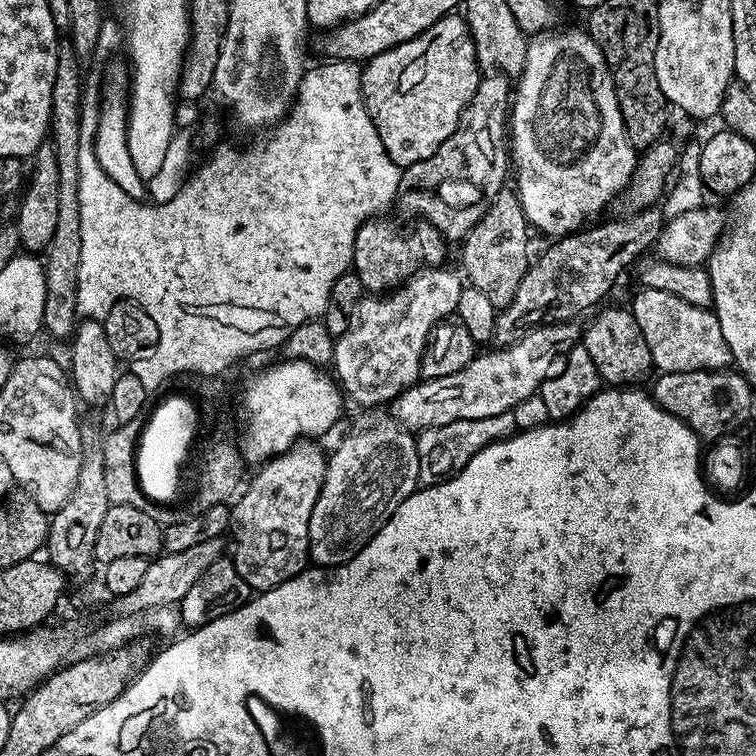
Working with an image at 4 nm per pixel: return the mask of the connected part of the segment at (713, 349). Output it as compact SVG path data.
M645 287L633 298L630 311L650 346L652 363L660 372L689 372L706 369L707 372L724 370L733 363L730 346L722 338L722 326L711 307L699 308L665 290Z

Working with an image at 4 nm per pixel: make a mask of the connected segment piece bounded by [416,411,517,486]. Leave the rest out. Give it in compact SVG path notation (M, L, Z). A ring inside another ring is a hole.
M512 411L506 414L494 414L494 418L470 418L462 422L446 422L446 426L434 426L416 436L418 446L418 462L420 463L420 484L441 484L443 480L449 480L455 472L460 472L487 444L493 444L495 440L509 439L517 431Z

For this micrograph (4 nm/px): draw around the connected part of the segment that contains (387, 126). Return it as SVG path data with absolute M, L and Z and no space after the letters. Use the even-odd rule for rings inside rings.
M460 14L442 17L430 26L430 30L367 61L362 68L360 89L366 110L378 130L378 138L382 138L382 146L386 146L386 154L390 154L392 161L407 166L430 158L430 154L434 154L450 134L454 134L462 110L470 102L481 75L468 23Z

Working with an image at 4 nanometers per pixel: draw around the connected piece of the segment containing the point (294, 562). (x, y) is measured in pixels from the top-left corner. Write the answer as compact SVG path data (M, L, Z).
M301 438L293 448L286 450L281 456L264 461L253 471L256 473L253 474L252 481L251 476L247 481L248 489L246 484L239 493L240 501L238 496L231 505L230 520L234 525L234 532L236 528L236 569L257 593L269 592L309 567L310 514L314 510L314 502L318 502L318 494L322 490L322 482L328 469L328 456L316 444L319 443L315 439Z

